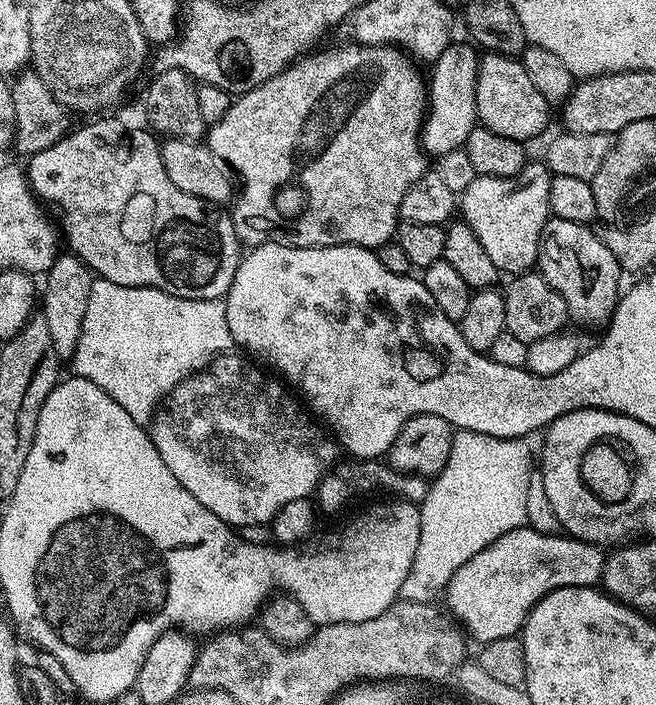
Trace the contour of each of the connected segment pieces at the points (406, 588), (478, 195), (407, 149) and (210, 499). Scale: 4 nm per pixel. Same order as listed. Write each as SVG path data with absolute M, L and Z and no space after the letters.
M457 431L452 437L452 449L448 461L431 481L426 498L419 505L420 537L410 574L402 582L400 596L410 602L432 604L445 595L450 578L460 566L466 566L474 554L486 550L502 534L515 528L523 528L526 518L526 486L530 486L530 474L534 471L534 456L528 453L523 439L507 440L494 438L490 434Z
M529 162L524 169L510 178L493 176L471 177L472 181L458 196L458 212L463 223L478 234L490 262L498 266L501 273L519 274L527 272L536 263L538 242L544 224L550 219L550 182L552 173L543 162Z
M347 43L341 48L328 48L325 52L313 51L297 60L295 64L288 65L274 78L262 82L262 86L249 92L239 93L231 101L225 116L207 129L206 145L209 150L218 154L218 157L229 165L238 180L240 175L241 184L239 180L238 191L230 204L230 215L241 245L281 244L295 248L325 248L339 244L353 244L359 248L376 250L395 237L396 225L400 220L402 198L406 198L406 190L410 190L410 186L414 186L414 182L418 182L429 171L430 160L424 151L423 144L420 143L420 130L424 127L428 102L426 80L425 77L420 77L413 57L395 46Z
M232 355L217 356L203 372L187 376L160 403L152 417L150 435L158 454L162 454L162 462L170 466L170 474L174 474L174 478L178 478L178 482L182 482L182 486L186 486L210 514L218 514L222 522L241 530L256 524L271 525L286 502L309 498L315 493L322 479L320 436L316 436L321 425L316 423L308 428L313 417L303 407L292 408L297 397L275 375L243 355Z

